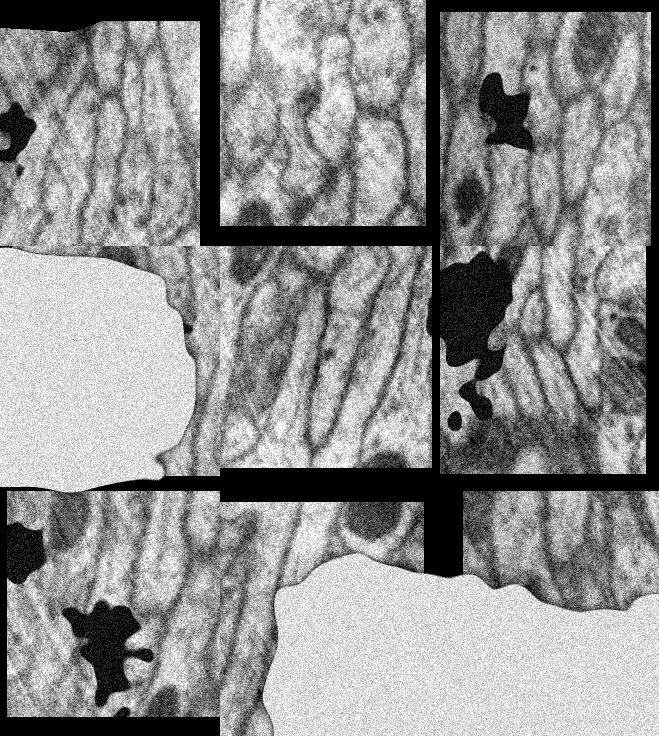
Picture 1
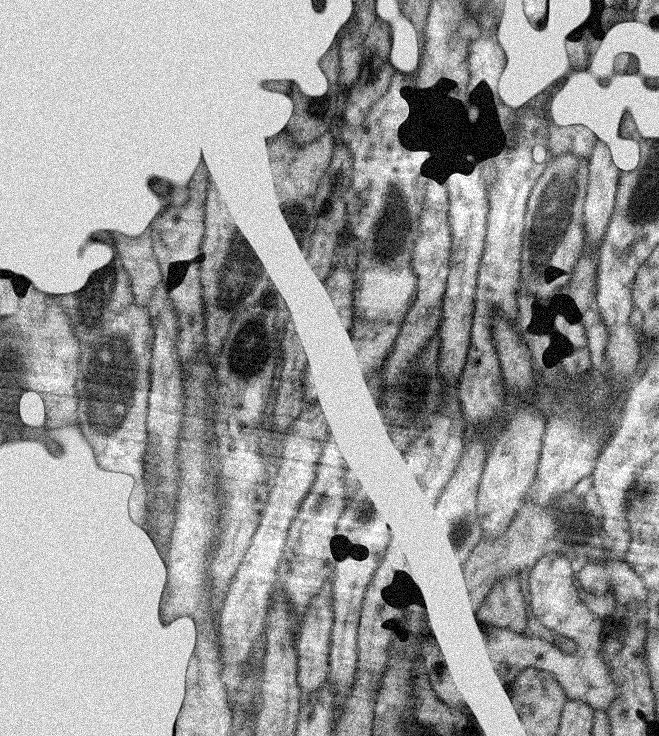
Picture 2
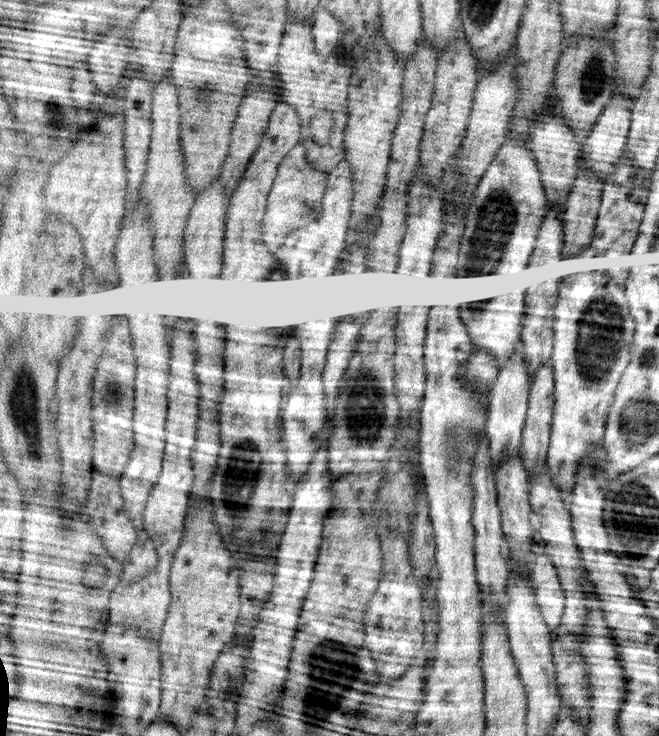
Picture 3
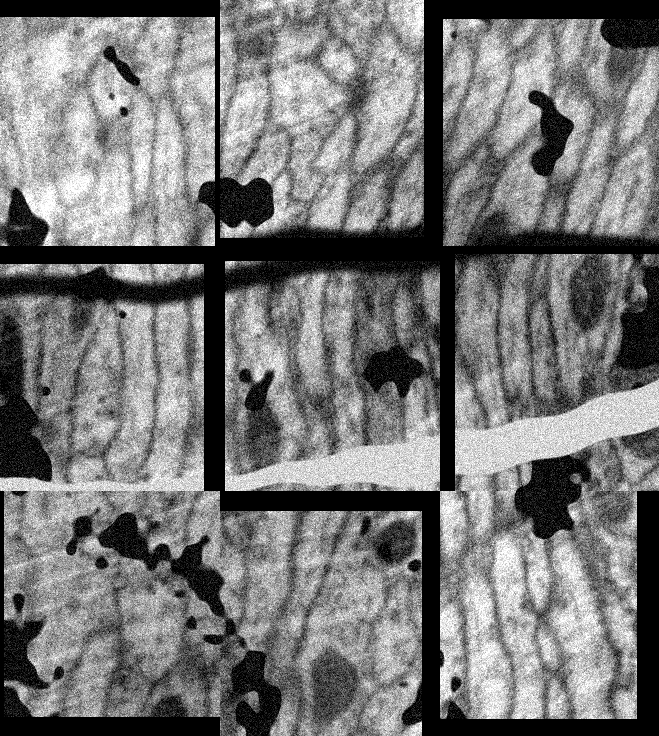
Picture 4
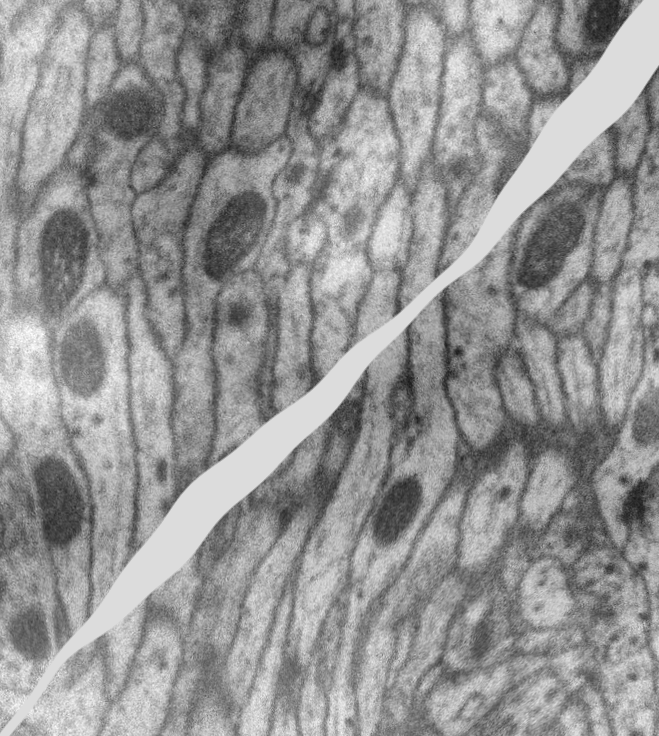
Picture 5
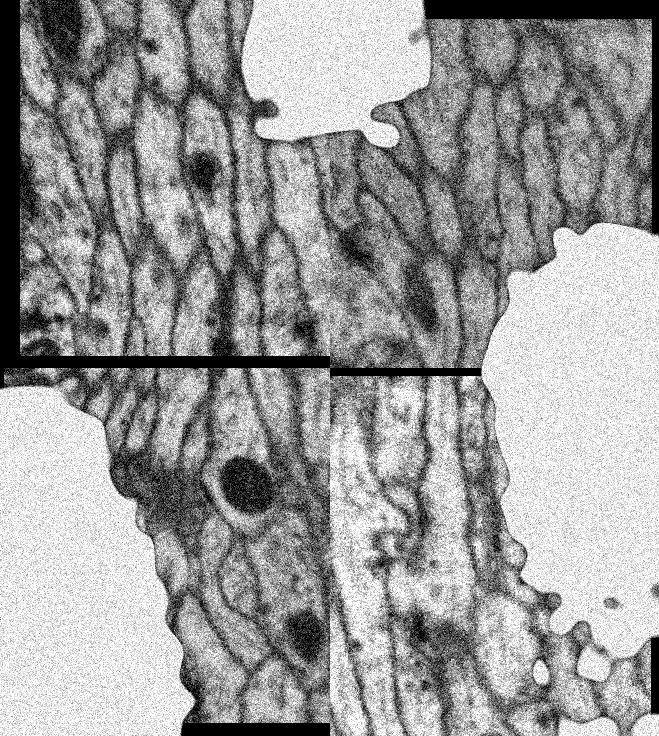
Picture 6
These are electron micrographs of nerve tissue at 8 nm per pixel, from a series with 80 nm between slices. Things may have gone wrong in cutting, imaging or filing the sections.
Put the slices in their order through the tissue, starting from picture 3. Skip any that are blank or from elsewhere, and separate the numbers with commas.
3, 4, 6, 1, 5, 2

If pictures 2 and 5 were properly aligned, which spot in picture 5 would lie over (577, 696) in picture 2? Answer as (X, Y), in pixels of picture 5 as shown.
(575, 686)

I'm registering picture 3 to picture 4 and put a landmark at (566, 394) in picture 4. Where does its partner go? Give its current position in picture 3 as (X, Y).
(562, 433)

